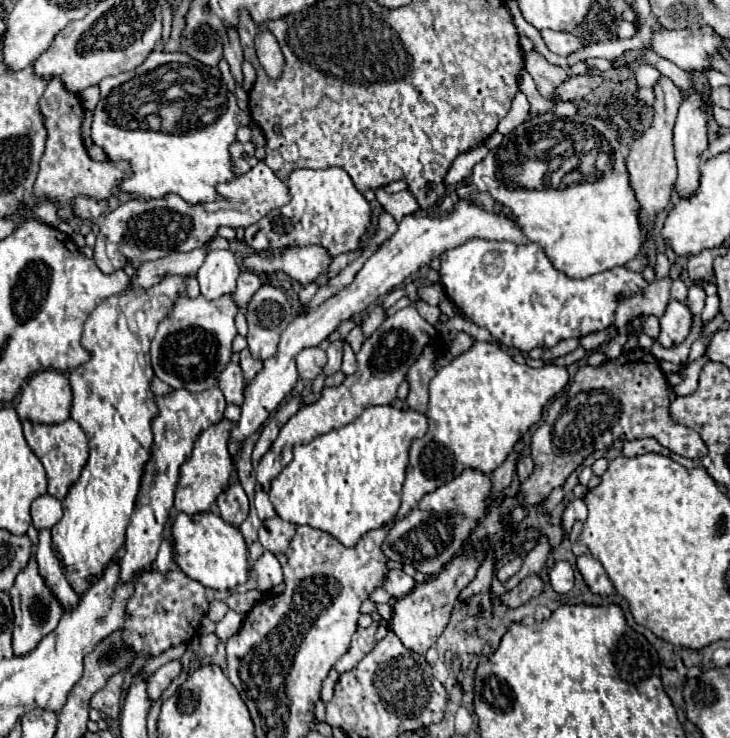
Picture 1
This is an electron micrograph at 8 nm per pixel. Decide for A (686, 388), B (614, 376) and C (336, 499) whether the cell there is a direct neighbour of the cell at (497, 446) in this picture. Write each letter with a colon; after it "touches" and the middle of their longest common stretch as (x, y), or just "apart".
A: apart
B: touches (548, 404)
C: touches (408, 463)

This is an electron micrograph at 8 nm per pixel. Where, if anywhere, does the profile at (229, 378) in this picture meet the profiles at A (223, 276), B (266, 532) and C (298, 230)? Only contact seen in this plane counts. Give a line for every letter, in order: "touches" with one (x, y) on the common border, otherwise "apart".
A: apart
B: apart
C: apart

